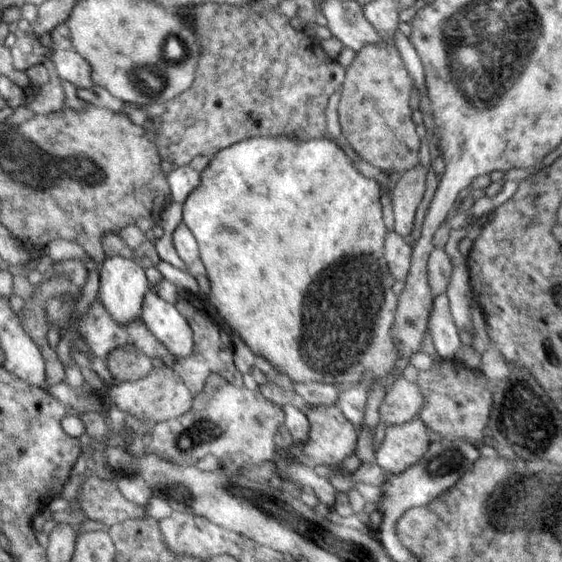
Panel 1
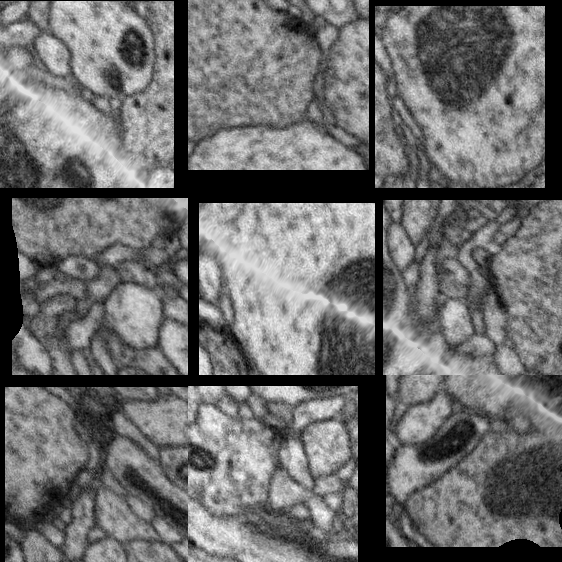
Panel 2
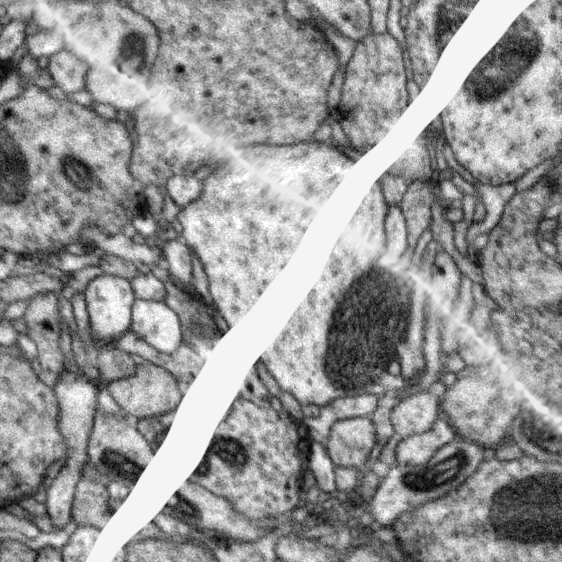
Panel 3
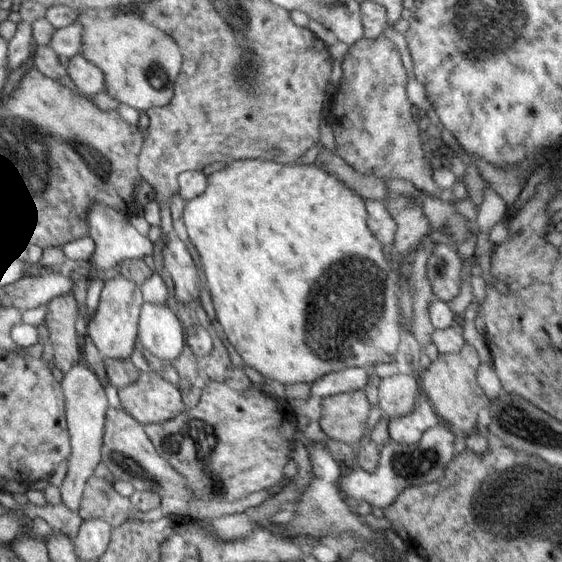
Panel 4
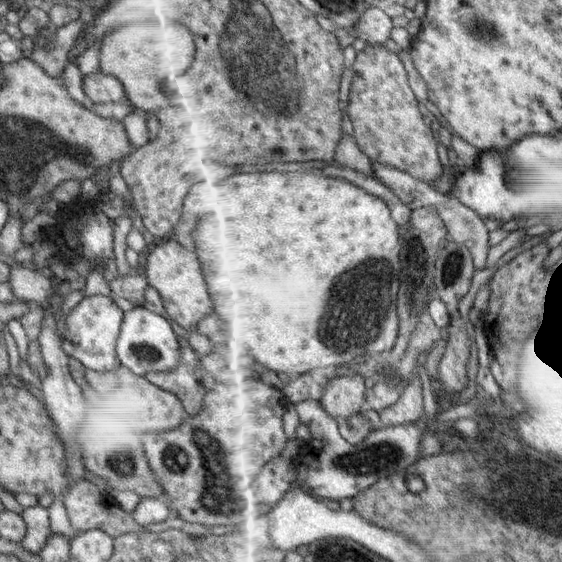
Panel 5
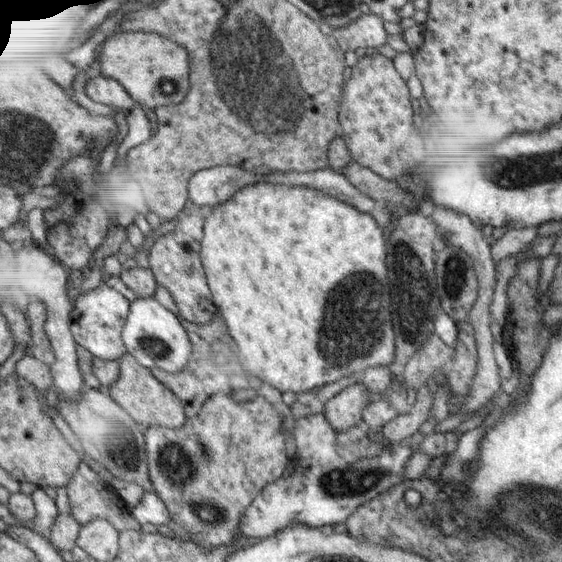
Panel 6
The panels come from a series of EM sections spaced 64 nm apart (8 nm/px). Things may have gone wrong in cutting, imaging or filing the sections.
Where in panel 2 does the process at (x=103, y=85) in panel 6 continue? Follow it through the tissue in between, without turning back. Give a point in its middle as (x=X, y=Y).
(x=52, y=52)

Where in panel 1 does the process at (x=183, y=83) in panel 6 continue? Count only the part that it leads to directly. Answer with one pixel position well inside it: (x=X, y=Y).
(x=146, y=54)

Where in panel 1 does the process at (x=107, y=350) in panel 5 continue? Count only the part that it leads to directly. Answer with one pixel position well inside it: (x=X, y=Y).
(x=122, y=284)

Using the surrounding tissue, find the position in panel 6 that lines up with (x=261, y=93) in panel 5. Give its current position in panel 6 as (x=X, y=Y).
(x=258, y=102)

